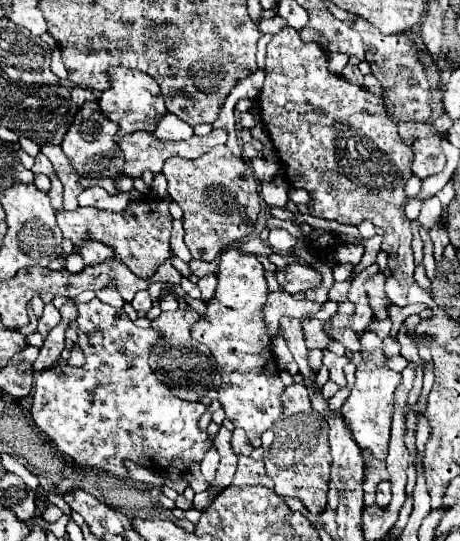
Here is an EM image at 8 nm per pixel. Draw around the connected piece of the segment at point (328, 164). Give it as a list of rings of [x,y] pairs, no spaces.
[[[283,27],[267,43],[265,57],[265,85],[259,95],[259,115],[271,141],[287,165],[285,173],[293,187],[309,191],[313,203],[309,205],[311,215],[321,219],[333,219],[345,225],[359,225],[364,220],[373,221],[383,229],[383,251],[389,253],[389,279],[385,291],[395,305],[425,303],[433,309],[427,293],[415,285],[413,279],[413,251],[411,251],[411,221],[405,215],[405,183],[411,173],[411,147],[399,137],[397,123],[391,121],[383,99],[365,87],[341,81],[327,69],[327,53],[317,43],[303,43],[293,27]]]

